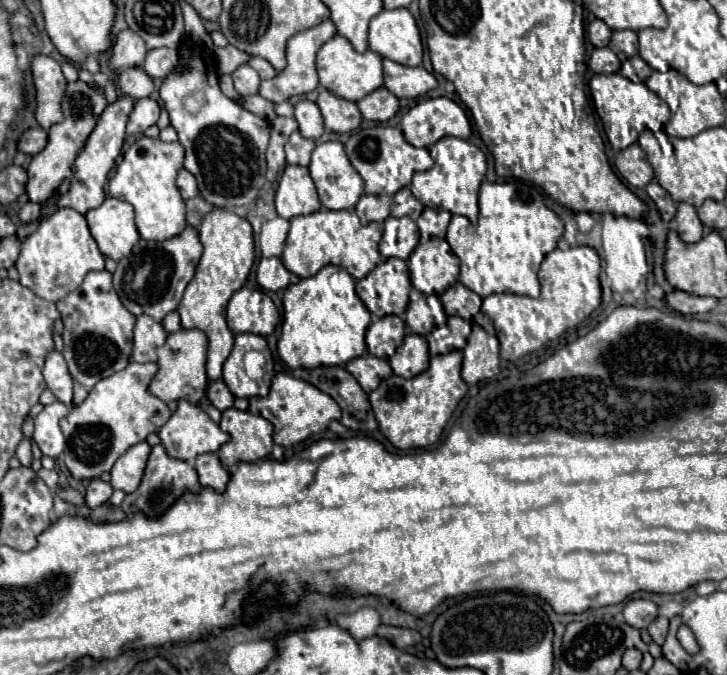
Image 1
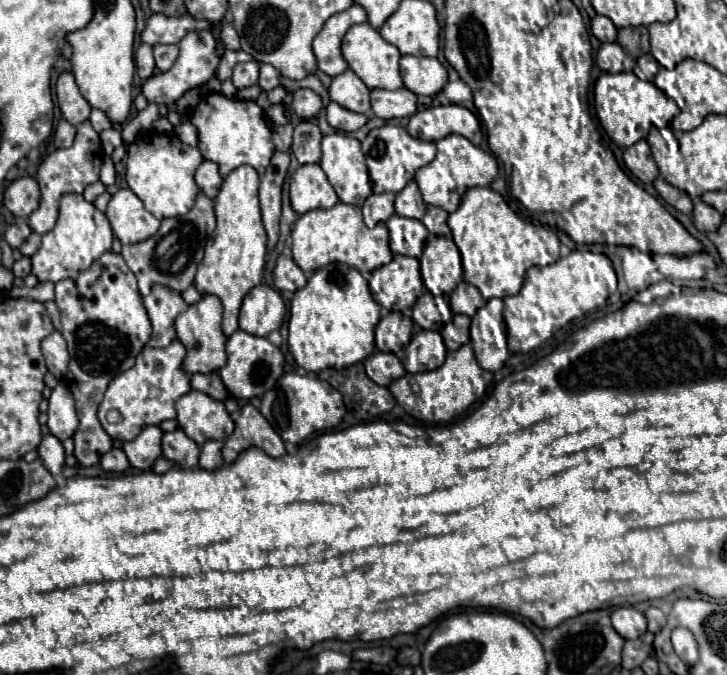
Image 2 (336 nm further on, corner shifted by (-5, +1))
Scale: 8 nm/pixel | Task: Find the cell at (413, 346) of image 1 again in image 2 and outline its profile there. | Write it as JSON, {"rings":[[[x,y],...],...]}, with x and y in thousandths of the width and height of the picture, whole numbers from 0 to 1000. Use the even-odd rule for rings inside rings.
{"rings":[[[580,489],[567,498],[567,507],[556,516],[556,545],[564,554],[589,551],[608,542],[613,530],[613,513],[602,492]]]}

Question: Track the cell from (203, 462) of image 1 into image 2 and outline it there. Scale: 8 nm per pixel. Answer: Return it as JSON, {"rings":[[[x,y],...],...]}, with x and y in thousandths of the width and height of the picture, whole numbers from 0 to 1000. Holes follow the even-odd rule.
{"rings":[[[286,652],[275,667],[275,693],[292,699],[308,687],[305,681],[305,655],[303,652]]]}

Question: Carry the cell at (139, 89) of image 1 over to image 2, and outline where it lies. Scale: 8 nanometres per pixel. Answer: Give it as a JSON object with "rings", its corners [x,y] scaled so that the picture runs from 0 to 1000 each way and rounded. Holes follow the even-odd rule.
{"rings":[[[193,65],[187,74],[187,107],[195,119],[206,116],[212,110],[212,86],[209,86],[209,68]]]}

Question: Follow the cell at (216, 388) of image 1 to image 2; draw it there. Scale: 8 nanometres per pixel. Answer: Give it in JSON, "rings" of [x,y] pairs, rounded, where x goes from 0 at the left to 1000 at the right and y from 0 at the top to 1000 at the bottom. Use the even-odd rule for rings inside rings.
{"rings":[[[292,551],[292,554],[267,554],[261,560],[261,569],[264,569],[264,578],[275,578],[297,593],[311,593],[314,590],[314,578],[308,578],[308,566],[303,566],[303,557],[300,551]]]}

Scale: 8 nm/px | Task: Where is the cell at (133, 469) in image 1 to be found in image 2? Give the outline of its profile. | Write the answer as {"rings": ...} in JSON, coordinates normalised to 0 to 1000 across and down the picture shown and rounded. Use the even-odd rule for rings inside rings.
{"rings":[[[201,631],[182,655],[171,655],[176,684],[187,696],[206,696],[215,679],[220,679],[223,637],[217,631]]]}

